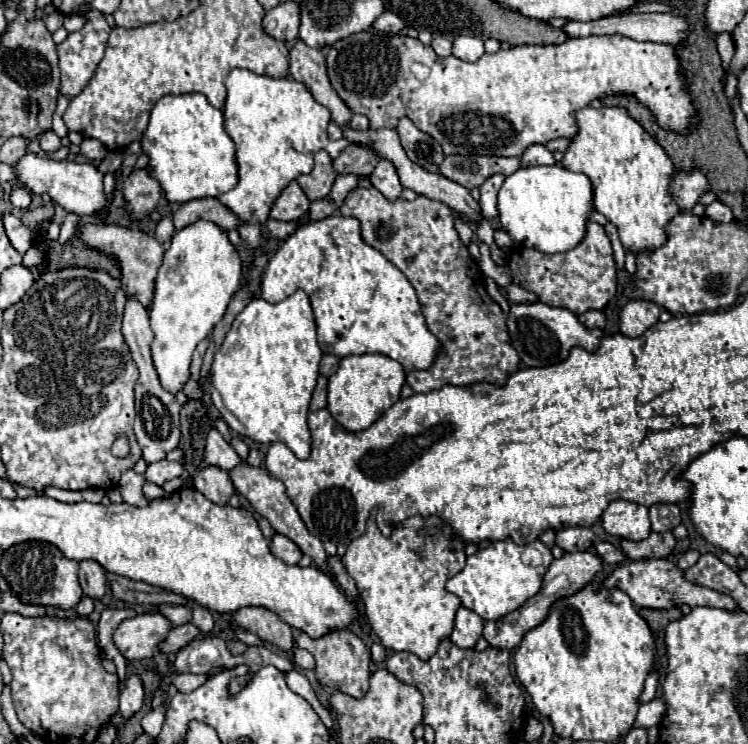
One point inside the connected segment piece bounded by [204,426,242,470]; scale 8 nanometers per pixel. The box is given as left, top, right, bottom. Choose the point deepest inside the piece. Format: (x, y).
(218, 451)

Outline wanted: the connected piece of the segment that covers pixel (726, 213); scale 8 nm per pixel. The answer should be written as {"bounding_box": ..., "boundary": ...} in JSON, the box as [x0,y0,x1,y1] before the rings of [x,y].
{"bounding_box":[706,200,732,222],"boundary":[[[716,200],[716,202],[712,202],[710,206],[706,206],[706,216],[710,218],[710,220],[716,220],[716,222],[732,222],[732,208],[730,206],[726,206],[726,204],[722,204],[720,200]]]}

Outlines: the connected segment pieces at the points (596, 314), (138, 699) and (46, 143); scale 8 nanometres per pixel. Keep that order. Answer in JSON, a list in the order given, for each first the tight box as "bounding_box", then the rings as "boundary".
[{"bounding_box":[578,310,606,330],"boundary":[[[588,310],[588,312],[580,314],[578,320],[580,320],[586,328],[600,328],[600,330],[602,330],[604,324],[606,324],[606,316],[604,316],[600,310]]]},{"bounding_box":[120,674,144,720],"boundary":[[[132,674],[126,678],[124,688],[120,692],[120,714],[122,714],[122,718],[130,720],[140,710],[142,702],[144,702],[142,680],[140,680],[140,676]]]},{"bounding_box":[40,130,60,152],"boundary":[[[48,130],[40,136],[40,148],[46,152],[56,152],[60,150],[60,138],[52,130]]]}]

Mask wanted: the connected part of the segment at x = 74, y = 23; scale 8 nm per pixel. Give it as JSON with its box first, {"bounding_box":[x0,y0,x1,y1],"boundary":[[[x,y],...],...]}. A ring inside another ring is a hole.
{"bounding_box":[63,15,86,33],"boundary":[[[68,15],[63,20],[63,27],[70,33],[83,28],[86,19],[79,15]]]}

